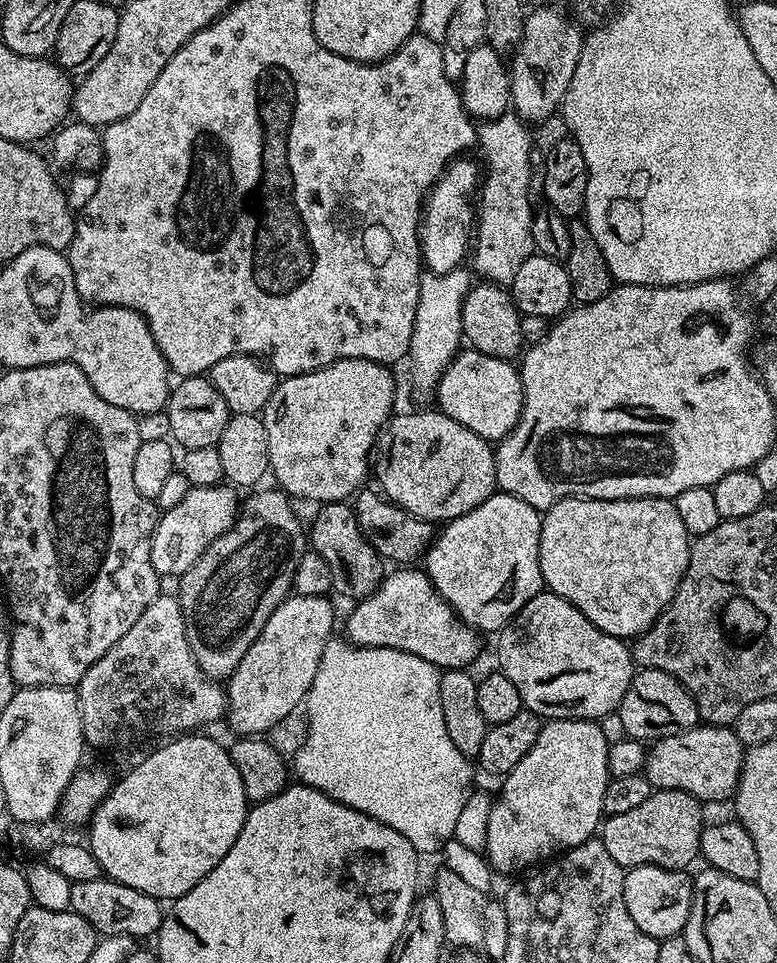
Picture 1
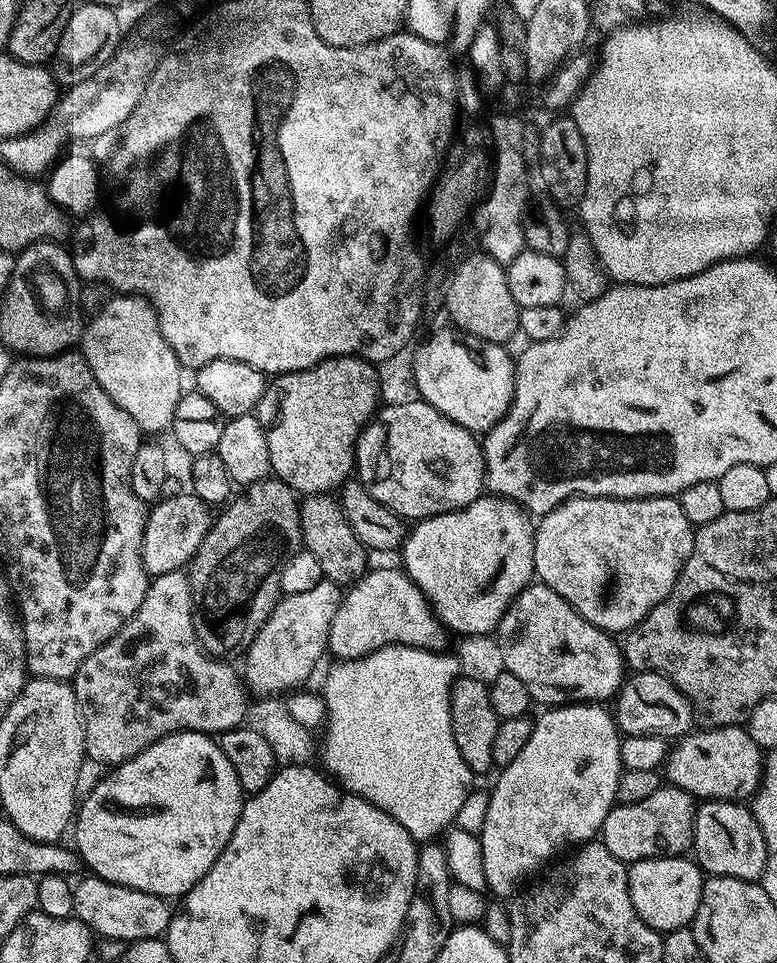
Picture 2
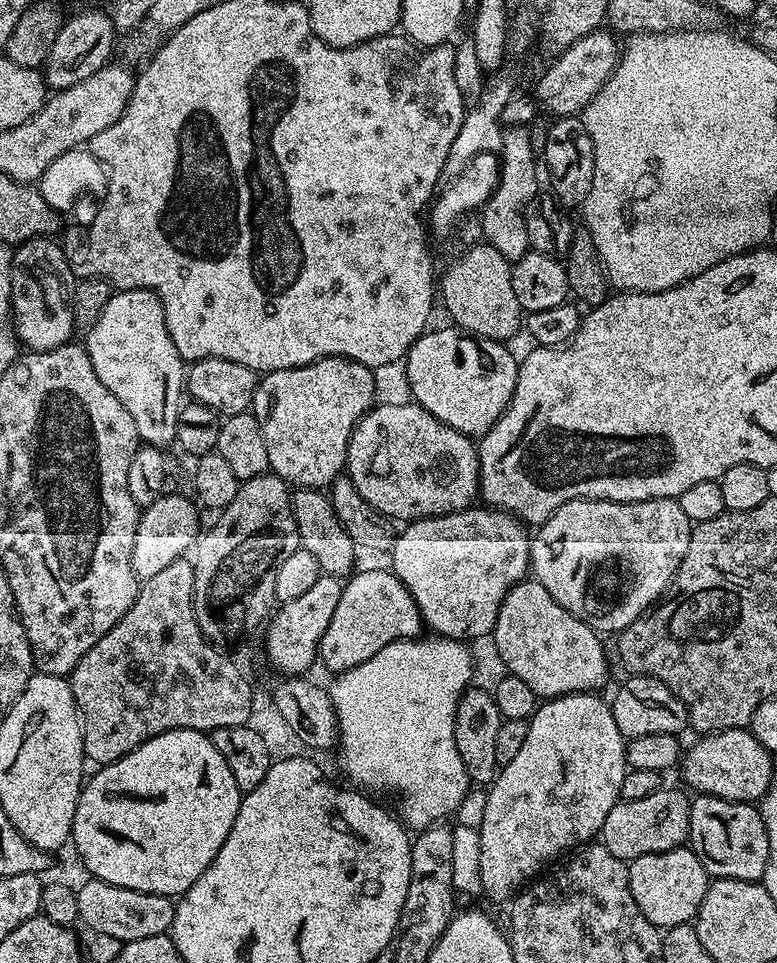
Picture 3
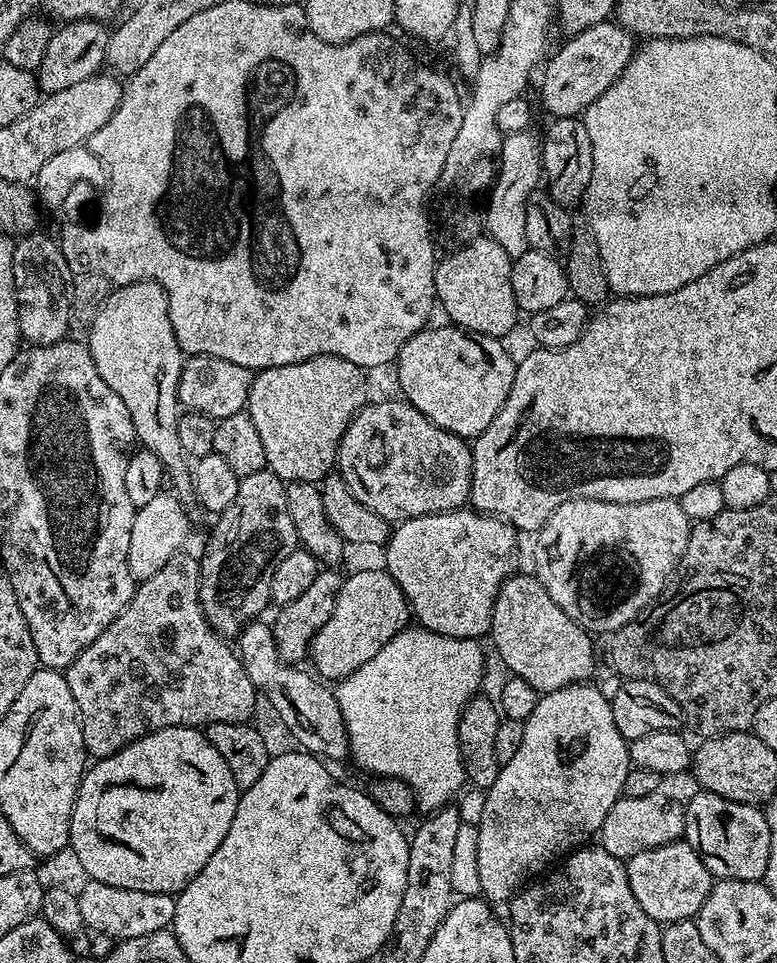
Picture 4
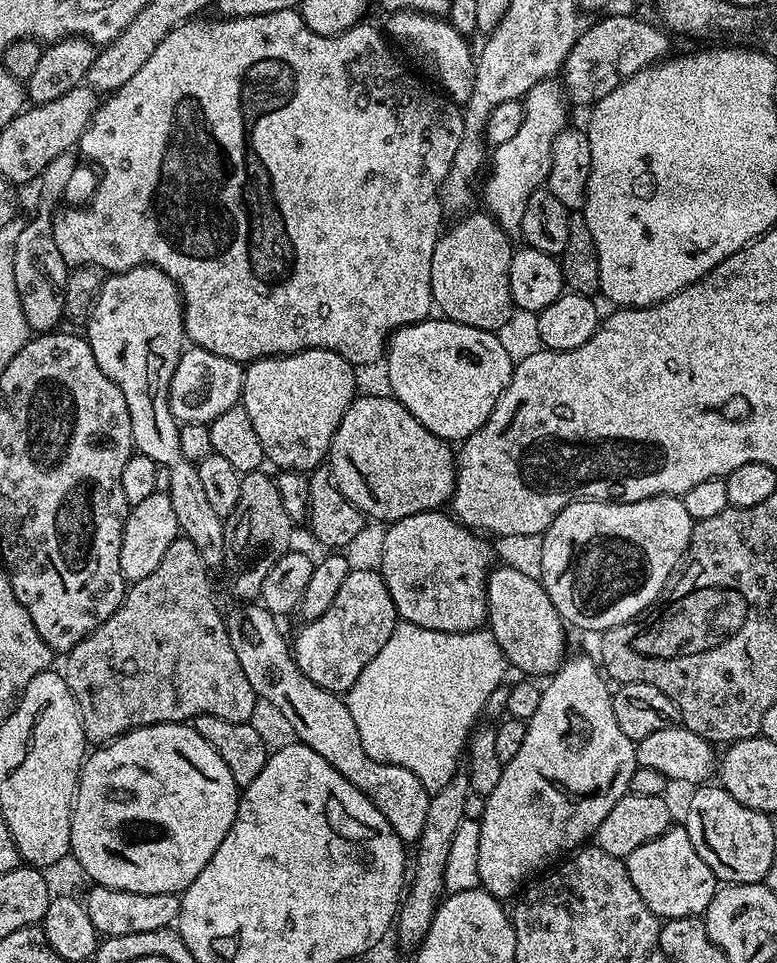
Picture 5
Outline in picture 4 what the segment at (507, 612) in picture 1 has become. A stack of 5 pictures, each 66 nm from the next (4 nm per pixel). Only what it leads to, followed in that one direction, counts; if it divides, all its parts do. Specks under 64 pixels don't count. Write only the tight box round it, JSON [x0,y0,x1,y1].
[384,510,517,640]

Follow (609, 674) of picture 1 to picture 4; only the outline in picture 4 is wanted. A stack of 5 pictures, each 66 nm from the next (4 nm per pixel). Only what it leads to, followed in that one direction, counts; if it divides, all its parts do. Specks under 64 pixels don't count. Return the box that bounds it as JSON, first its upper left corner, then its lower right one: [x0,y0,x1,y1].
[490,574,596,694]

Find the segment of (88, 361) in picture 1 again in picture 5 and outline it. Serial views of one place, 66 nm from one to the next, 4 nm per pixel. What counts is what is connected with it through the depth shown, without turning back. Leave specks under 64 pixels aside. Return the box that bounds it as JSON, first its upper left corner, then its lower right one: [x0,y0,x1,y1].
[86,268,227,570]

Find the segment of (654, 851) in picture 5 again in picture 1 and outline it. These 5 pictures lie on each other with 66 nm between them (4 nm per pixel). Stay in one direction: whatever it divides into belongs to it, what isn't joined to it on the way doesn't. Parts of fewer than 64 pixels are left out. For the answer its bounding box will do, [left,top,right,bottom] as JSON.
[625,864,692,941]

